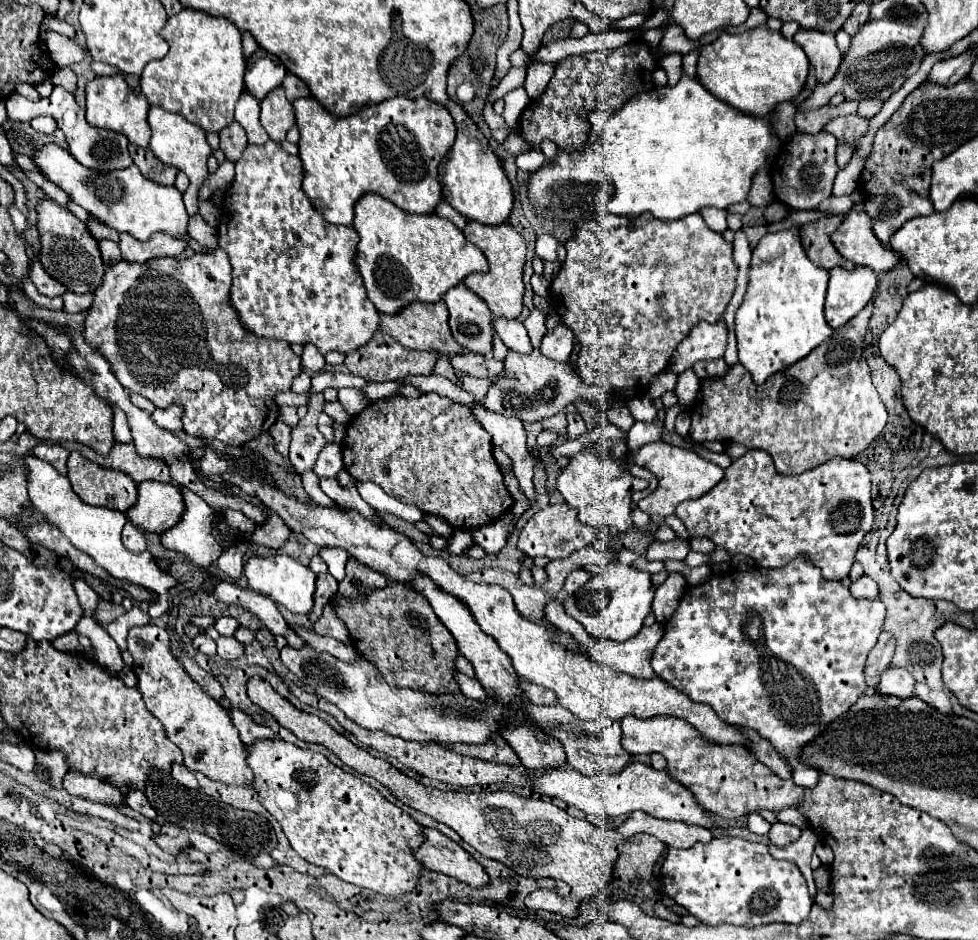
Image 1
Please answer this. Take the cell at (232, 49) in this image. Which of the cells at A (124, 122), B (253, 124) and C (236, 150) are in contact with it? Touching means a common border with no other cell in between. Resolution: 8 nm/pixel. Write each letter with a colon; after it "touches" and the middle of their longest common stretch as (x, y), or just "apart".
A: touches (145, 96)
B: touches (235, 105)
C: touches (226, 126)

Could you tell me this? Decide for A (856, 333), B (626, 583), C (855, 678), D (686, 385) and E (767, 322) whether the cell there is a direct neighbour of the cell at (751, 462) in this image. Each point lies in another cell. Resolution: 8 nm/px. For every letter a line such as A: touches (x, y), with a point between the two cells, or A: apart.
A: touches (803, 471)
B: apart
C: touches (807, 558)
D: apart
E: apart

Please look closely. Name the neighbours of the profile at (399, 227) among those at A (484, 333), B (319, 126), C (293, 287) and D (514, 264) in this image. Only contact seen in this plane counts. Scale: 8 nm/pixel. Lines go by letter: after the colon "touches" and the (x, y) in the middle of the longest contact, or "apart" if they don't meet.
A: touches (450, 288)
B: touches (388, 201)
C: touches (360, 272)
D: touches (482, 253)

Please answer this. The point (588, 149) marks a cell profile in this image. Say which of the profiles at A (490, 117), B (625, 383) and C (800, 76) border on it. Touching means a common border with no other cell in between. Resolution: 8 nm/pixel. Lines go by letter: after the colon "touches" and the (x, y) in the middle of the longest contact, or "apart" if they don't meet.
A: apart
B: touches (655, 217)
C: touches (729, 103)

